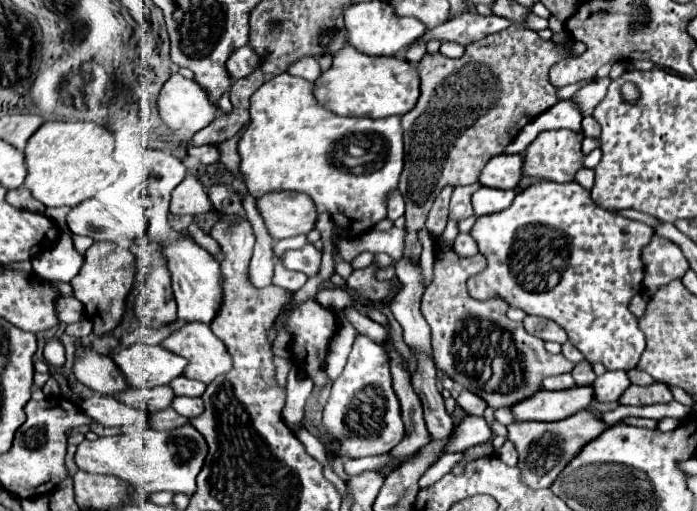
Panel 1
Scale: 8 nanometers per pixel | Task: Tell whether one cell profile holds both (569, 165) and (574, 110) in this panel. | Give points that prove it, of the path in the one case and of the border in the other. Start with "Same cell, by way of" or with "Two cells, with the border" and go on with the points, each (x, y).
Two cells, with the border (522, 154), (535, 140), (535, 137), (543, 131), (567, 128), (576, 132), (582, 132)

